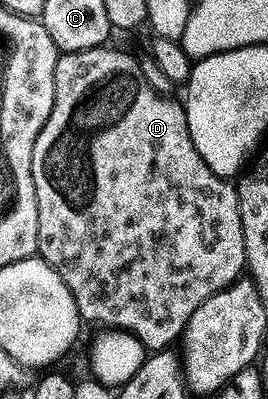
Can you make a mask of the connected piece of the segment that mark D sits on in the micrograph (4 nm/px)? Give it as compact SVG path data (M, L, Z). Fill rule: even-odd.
M103 47L83 53L62 53L56 67L56 99L52 115L36 139L36 151L32 151L32 179L36 183L36 199L40 211L38 232L38 256L47 261L64 279L72 299L76 299L78 313L83 322L102 325L103 330L131 333L148 351L166 351L174 340L185 334L188 323L208 299L220 295L237 283L247 272L244 223L240 215L238 190L225 177L218 177L204 163L196 143L192 143L192 131L188 127L185 108L169 96L157 93L144 75L139 58L129 57L118 49Z

